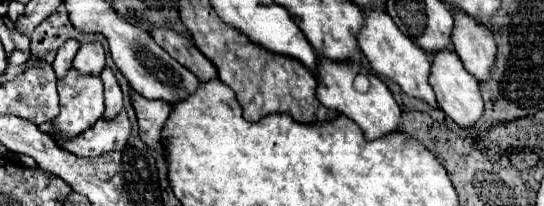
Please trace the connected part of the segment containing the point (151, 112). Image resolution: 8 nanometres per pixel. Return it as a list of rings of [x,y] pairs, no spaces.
[[[131,88],[131,102],[135,108],[137,122],[139,122],[141,140],[153,150],[163,150],[161,128],[163,128],[165,120],[169,118],[171,106],[165,104],[163,100],[145,100],[143,96],[137,96],[137,92],[133,92],[133,88]]]

